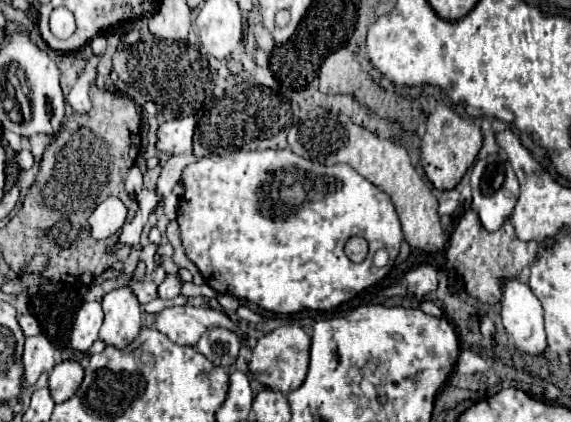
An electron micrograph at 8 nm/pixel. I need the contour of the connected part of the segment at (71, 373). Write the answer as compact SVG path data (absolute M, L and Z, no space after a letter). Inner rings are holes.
M62 361L58 363L52 373L50 373L50 381L48 381L48 389L50 395L56 403L64 403L68 401L76 389L80 387L84 377L84 369L80 363L76 361Z

